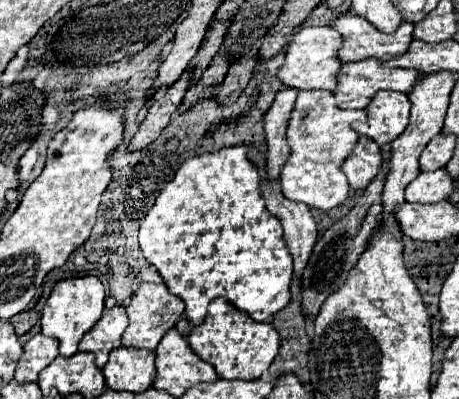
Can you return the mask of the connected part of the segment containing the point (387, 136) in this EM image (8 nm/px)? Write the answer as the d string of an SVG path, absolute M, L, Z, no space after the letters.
M378 92L366 108L368 120L356 122L354 130L360 136L372 138L378 146L386 146L396 140L408 126L410 100L400 92Z

